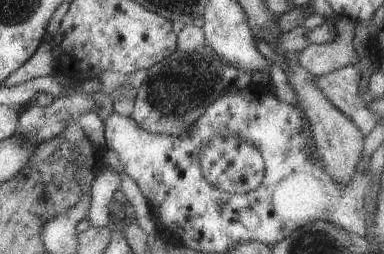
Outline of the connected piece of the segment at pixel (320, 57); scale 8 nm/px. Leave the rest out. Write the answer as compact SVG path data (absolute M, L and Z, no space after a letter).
M347 17L336 18L336 38L329 43L309 44L303 51L298 51L299 65L315 77L333 73L347 65L357 65L360 59L351 43L356 25Z

